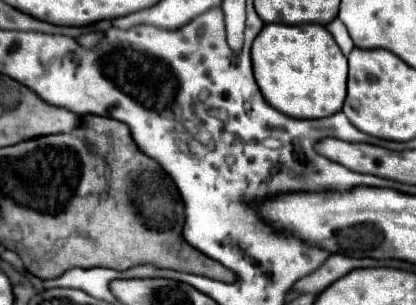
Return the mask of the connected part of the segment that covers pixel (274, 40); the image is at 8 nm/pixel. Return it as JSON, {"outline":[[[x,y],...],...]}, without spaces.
{"outline":[[[265,24],[253,40],[255,82],[269,106],[293,118],[325,118],[341,110],[347,96],[347,58],[321,24]]]}

